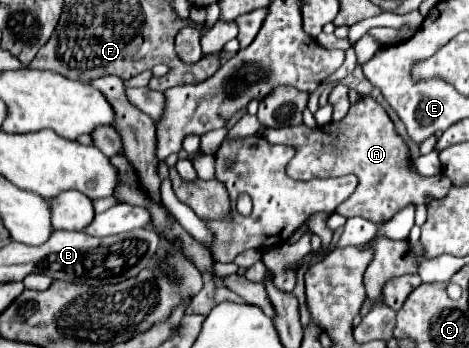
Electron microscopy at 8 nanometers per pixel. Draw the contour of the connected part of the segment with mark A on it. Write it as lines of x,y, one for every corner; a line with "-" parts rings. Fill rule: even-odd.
360,96
338,124
330,122
318,128
308,128
306,124
268,128
264,130
264,138
272,144
288,144
296,148
294,158
286,166
286,174
294,180
354,174
358,178
354,196
336,208
336,214
344,218
360,216
370,222
388,222
408,204
426,204
430,198
444,198
452,186
442,174
420,176
410,166
410,150
406,142
396,132
386,110
372,96

